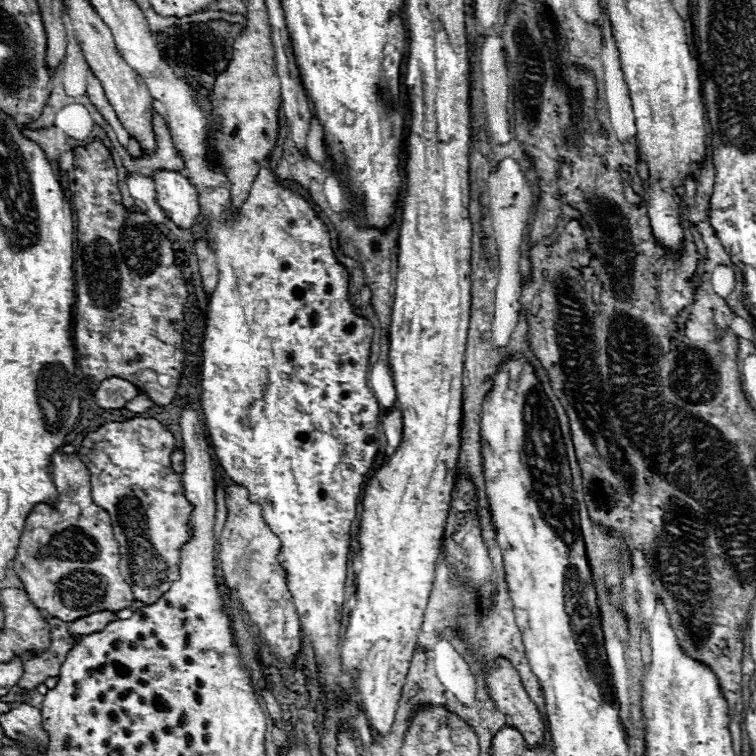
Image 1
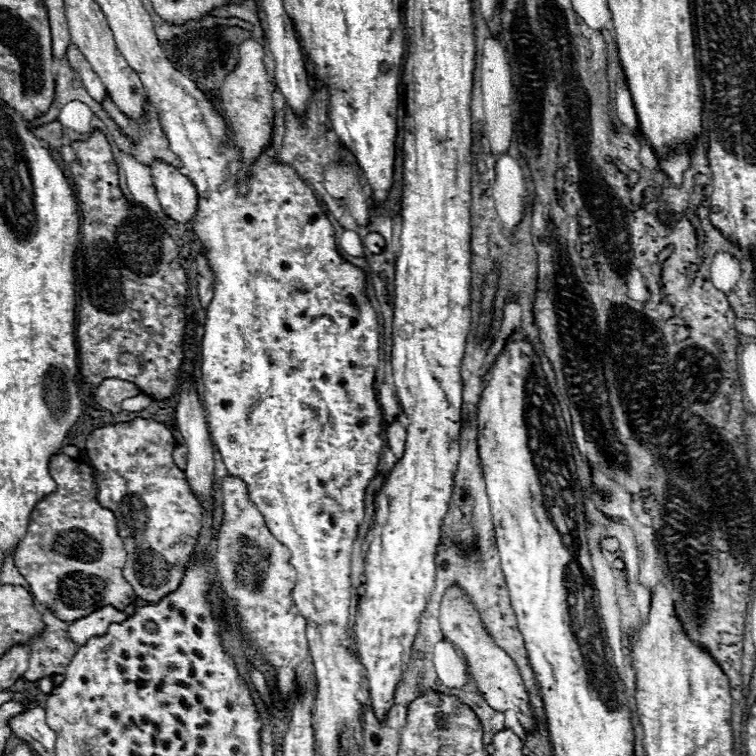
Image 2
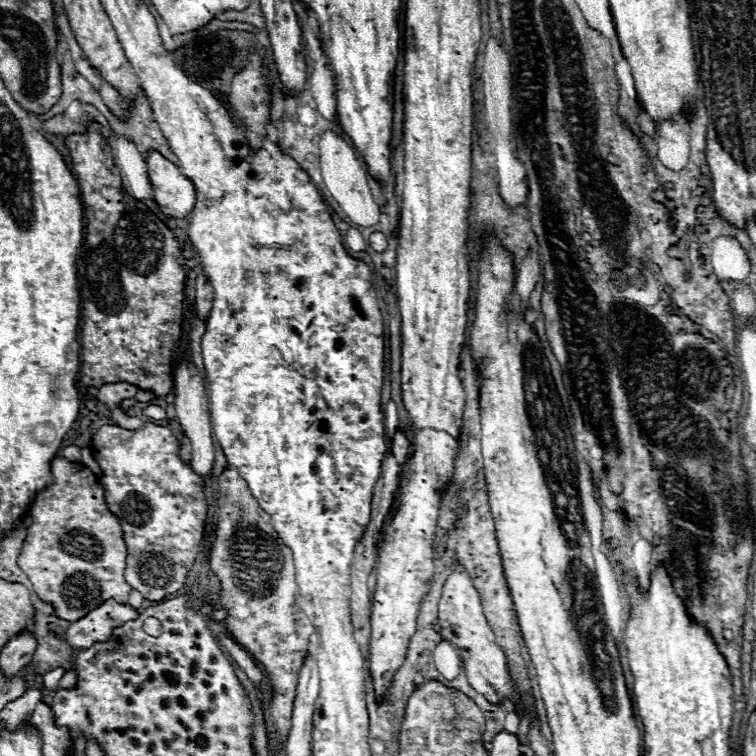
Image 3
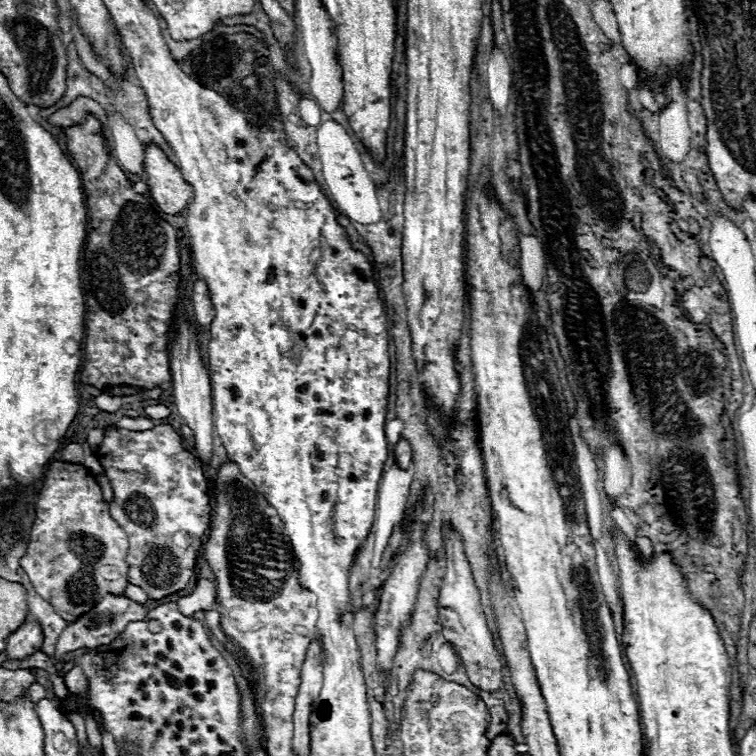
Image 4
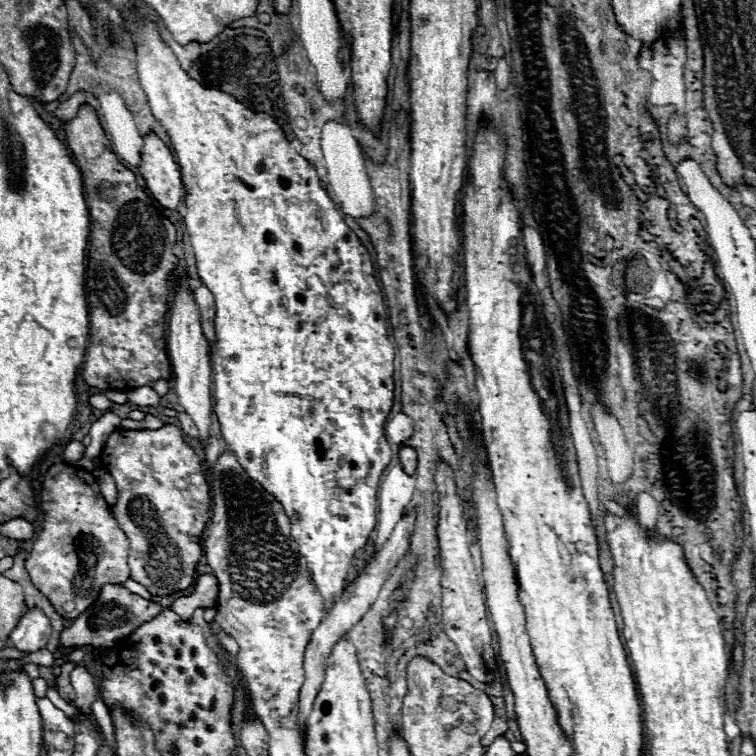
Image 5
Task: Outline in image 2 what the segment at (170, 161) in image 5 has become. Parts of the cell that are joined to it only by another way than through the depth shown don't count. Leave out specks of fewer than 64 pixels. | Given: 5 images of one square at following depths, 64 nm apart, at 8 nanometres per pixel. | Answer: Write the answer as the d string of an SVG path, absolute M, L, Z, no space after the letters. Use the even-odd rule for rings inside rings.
M156 160L150 168L152 168L156 196L164 212L180 224L190 222L198 210L198 194L194 184L176 168L160 160Z

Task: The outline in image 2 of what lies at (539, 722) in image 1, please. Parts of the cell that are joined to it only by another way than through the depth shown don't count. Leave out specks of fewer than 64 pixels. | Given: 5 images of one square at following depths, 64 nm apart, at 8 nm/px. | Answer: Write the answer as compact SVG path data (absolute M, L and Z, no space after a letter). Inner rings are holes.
M450 588L446 592L442 606L440 606L440 626L442 626L444 636L462 650L464 660L468 662L470 672L472 672L474 680L478 682L478 688L480 688L484 700L498 712L514 710L524 732L536 732L536 722L534 722L530 700L528 700L528 692L524 688L524 682L518 674L516 664L504 650L494 646L492 638L482 630L476 610L470 604L466 604L460 588Z

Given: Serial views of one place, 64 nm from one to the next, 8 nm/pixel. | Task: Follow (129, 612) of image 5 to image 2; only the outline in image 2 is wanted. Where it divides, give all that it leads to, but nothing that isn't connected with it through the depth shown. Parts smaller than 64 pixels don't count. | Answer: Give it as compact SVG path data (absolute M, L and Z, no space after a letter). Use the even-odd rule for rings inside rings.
M104 606L104 608L80 618L80 620L74 620L68 626L68 634L70 634L72 642L76 642L80 646L92 636L102 636L108 630L108 624L124 622L126 618L128 616L122 610L116 610L112 606Z

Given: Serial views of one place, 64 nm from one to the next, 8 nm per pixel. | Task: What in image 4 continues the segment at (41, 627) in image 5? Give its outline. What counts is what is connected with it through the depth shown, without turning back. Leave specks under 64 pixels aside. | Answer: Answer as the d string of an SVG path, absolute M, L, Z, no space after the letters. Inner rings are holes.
M24 622L14 634L8 636L6 642L6 660L24 660L36 654L42 646L42 630L36 622Z

